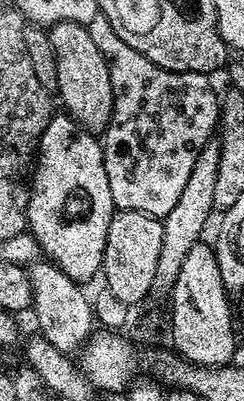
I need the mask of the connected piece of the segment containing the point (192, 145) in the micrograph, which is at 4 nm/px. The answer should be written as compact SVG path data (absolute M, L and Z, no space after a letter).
M96 16L87 25L90 39L102 50L102 58L106 58L106 66L110 70L110 86L114 94L112 117L102 133L104 165L106 179L110 182L110 198L119 211L134 210L142 214L150 214L163 218L170 214L170 209L178 203L178 197L190 179L190 170L194 170L194 162L198 154L202 154L202 146L213 139L220 122L220 96L212 89L212 84L203 72L171 72L160 68L150 58L138 54L134 46L126 46L118 34L114 34L114 26L110 26L110 18Z

